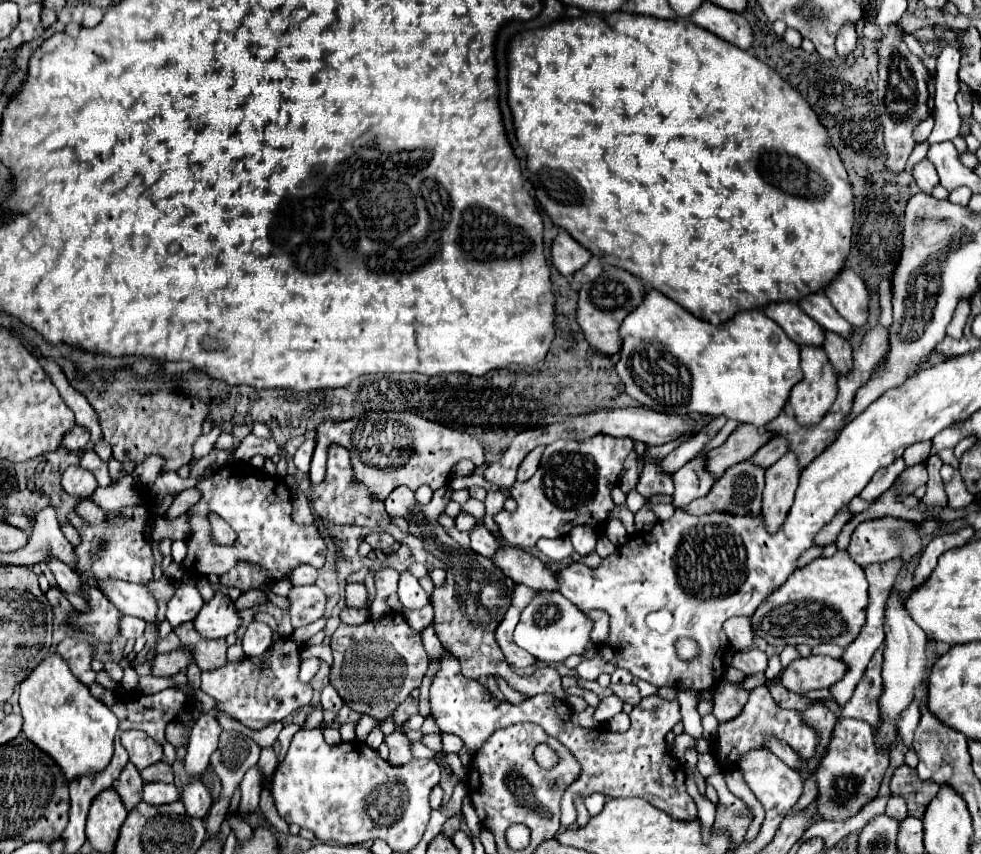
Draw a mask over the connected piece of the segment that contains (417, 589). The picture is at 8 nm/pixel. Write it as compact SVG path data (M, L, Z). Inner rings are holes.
M407 571L401 573L397 595L405 609L423 609L425 605L429 605L429 595L423 591L419 581Z

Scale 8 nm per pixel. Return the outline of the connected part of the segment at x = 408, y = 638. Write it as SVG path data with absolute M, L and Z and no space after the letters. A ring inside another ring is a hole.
M389 611L381 619L365 621L357 627L341 623L331 635L331 649L331 685L353 711L371 715L379 721L391 715L395 707L421 685L429 665L421 643L421 633L413 631L405 615L397 611Z

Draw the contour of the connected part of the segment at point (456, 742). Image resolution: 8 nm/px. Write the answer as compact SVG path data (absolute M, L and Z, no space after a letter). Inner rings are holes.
M443 733L441 739L443 739L443 753L459 753L459 749L463 747L463 741L457 735Z

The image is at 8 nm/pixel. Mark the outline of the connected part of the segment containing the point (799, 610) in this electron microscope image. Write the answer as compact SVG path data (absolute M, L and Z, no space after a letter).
M837 551L829 559L815 559L805 569L797 569L785 581L785 585L767 597L753 613L753 631L769 645L785 647L795 643L807 643L809 647L821 643L833 643L847 649L861 625L865 625L865 605L869 601L865 571L849 557L847 551Z

